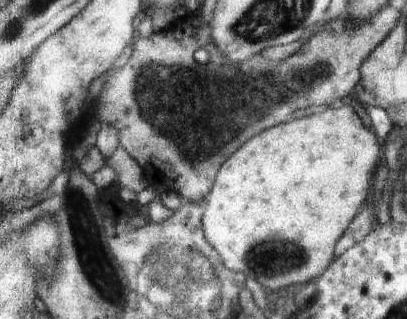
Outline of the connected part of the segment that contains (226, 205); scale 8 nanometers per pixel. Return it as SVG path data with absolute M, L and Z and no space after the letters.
M344 105L338 109L329 107L323 114L313 114L313 116L301 118L301 120L287 121L285 124L278 124L275 128L268 128L265 132L253 136L247 143L242 144L240 150L236 151L221 166L217 174L217 188L212 188L213 196L207 196L203 206L205 240L218 252L225 268L245 274L249 285L253 287L269 287L272 290L287 293L287 288L292 284L305 284L305 282L315 281L317 276L321 276L336 258L336 244L351 226L352 220L358 215L359 208L363 206L367 192L369 192L373 172L377 168L377 162L379 162L379 154L382 154L382 148L379 148L375 131L371 132L369 128L363 128L357 114L351 110L350 106Z

